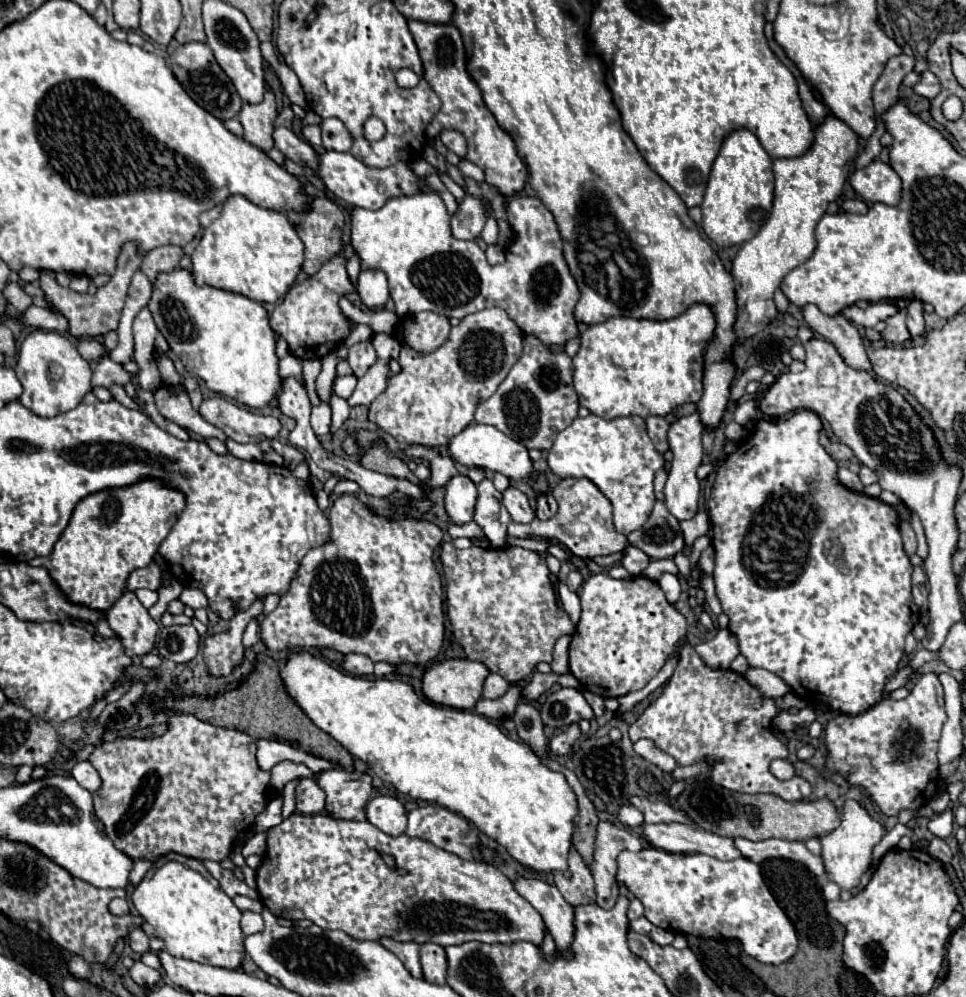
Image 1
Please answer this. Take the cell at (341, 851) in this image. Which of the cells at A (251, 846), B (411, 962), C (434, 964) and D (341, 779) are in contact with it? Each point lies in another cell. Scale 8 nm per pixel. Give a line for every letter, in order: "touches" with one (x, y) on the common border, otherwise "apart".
A: touches (266, 844)
B: touches (399, 940)
C: touches (433, 942)
D: touches (344, 819)

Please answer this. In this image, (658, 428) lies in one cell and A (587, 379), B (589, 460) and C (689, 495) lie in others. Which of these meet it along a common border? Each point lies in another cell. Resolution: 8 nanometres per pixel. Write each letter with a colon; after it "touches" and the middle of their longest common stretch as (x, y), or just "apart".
A: touches (656, 415)
B: touches (650, 438)
C: touches (667, 437)

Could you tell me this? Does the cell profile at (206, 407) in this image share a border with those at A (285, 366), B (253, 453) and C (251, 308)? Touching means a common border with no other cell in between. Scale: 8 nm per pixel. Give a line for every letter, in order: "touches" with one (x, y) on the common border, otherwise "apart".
A: apart
B: touches (242, 442)
C: touches (236, 402)

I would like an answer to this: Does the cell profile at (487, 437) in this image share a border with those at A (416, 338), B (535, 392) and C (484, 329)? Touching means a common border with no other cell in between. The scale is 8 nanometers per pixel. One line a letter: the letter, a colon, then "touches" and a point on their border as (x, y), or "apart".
A: apart
B: touches (504, 433)
C: touches (457, 434)

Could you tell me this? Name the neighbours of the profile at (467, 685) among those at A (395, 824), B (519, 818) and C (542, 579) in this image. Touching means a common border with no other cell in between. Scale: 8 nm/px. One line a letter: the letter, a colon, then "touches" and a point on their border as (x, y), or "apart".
A: apart
B: touches (446, 706)
C: touches (479, 662)

